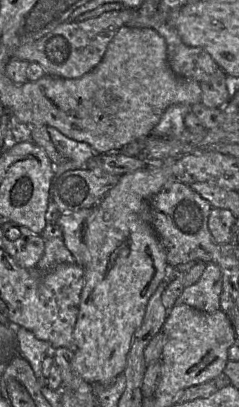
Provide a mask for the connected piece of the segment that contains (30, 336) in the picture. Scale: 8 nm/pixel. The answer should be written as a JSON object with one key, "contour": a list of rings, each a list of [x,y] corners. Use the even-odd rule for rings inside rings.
{"contour":[[[23,327],[17,329],[17,345],[19,354],[29,362],[37,379],[40,380],[40,385],[45,384],[42,362],[47,355],[51,355],[51,345],[37,339],[32,332]]]}

